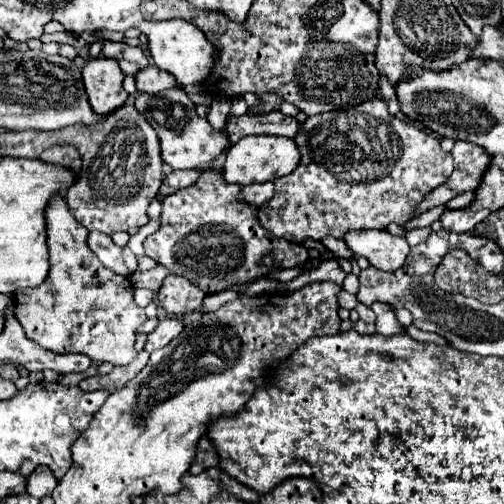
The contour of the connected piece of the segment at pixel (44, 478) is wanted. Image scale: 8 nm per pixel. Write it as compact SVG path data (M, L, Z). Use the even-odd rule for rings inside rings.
M36 467L28 477L26 477L26 483L28 483L28 493L36 499L42 499L46 495L50 495L54 491L54 485L58 483L54 473L48 469L48 467Z

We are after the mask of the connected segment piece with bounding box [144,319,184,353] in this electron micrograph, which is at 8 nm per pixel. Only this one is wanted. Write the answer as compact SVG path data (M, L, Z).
M162 319L156 329L152 333L148 333L148 339L146 339L146 345L144 349L148 353L156 351L156 349L162 349L166 347L174 337L178 337L184 329L184 323L178 321L178 319Z

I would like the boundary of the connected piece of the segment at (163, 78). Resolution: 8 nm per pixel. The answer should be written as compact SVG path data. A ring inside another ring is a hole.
M156 65L138 69L134 79L136 79L136 87L140 93L160 93L162 89L178 87L174 77L170 73L164 73L162 69L156 69Z

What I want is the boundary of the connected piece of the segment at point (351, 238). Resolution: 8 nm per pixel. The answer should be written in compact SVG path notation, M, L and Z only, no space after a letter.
M352 231L352 233L344 235L344 243L348 245L348 249L352 249L352 253L356 257L366 257L370 261L370 265L374 265L376 269L382 269L382 271L400 269L400 265L404 265L410 252L410 246L404 237L390 235L388 231Z

